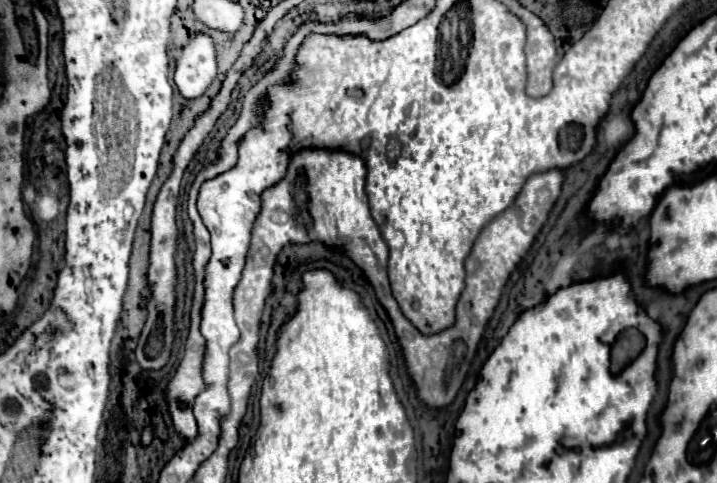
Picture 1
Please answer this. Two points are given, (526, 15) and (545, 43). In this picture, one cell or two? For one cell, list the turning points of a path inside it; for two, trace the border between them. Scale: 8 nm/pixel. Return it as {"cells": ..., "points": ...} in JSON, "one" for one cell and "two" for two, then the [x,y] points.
{"cells":"one","points":[[534,34]]}

